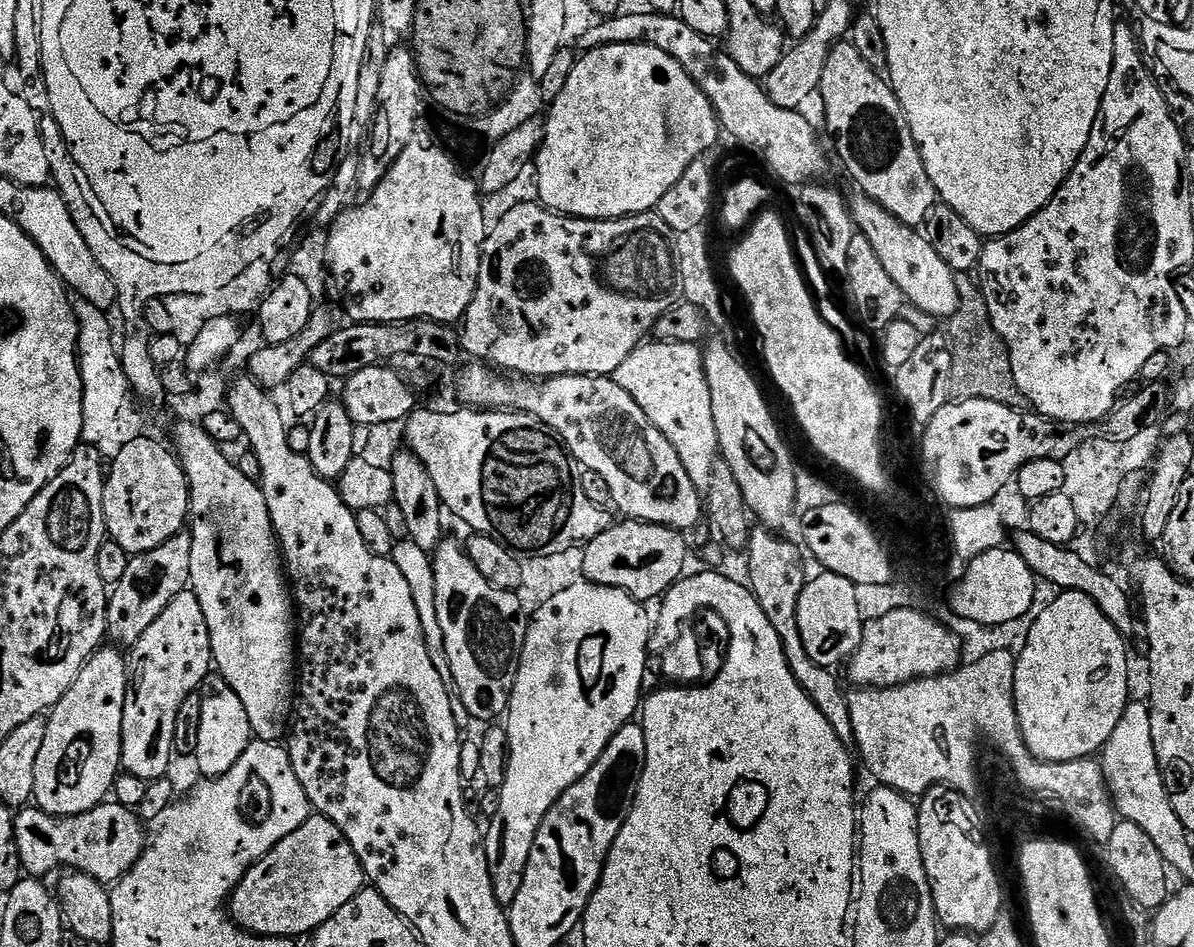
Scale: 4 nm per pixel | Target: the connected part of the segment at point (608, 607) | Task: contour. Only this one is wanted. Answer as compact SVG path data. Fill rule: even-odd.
M579 582L561 587L558 594L554 594L549 601L546 601L538 611L530 616L524 629L524 647L520 649L520 665L516 671L516 681L512 687L512 693L508 699L508 710L506 713L506 731L508 733L508 769L504 775L504 784L498 789L500 801L496 804L496 821L492 824L492 829L486 832L486 839L483 841L484 853L488 859L488 869L492 875L492 885L494 894L498 902L505 906L514 902L518 894L518 886L522 886L522 874L526 874L526 862L530 862L530 850L534 846L534 838L546 818L546 814L558 802L558 798L574 782L578 782L586 773L592 769L594 762L606 750L610 738L637 715L642 704L640 691L644 688L644 671L648 668L650 661L650 641L654 631L653 621L648 621L648 612L643 603L633 598L628 592L623 592L621 588L611 588L601 584L591 582Z

